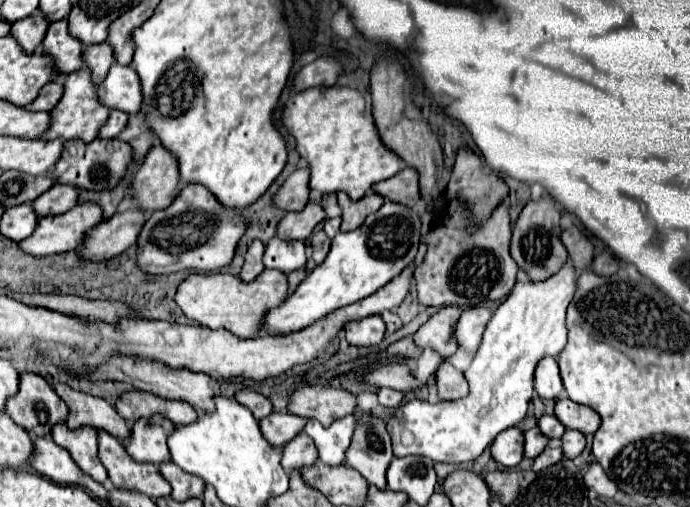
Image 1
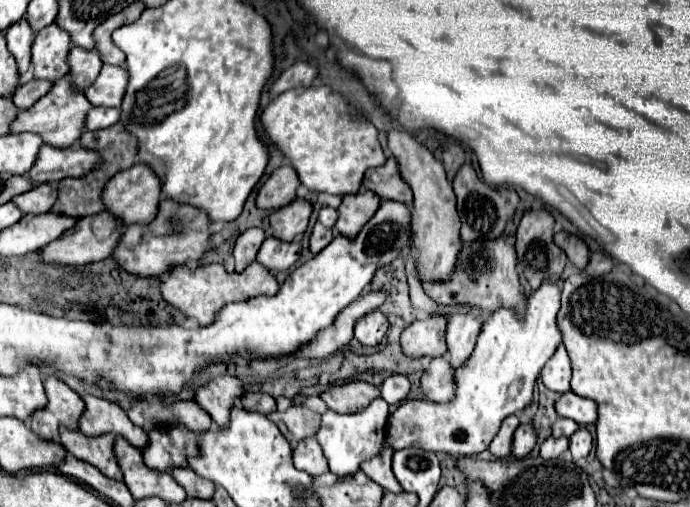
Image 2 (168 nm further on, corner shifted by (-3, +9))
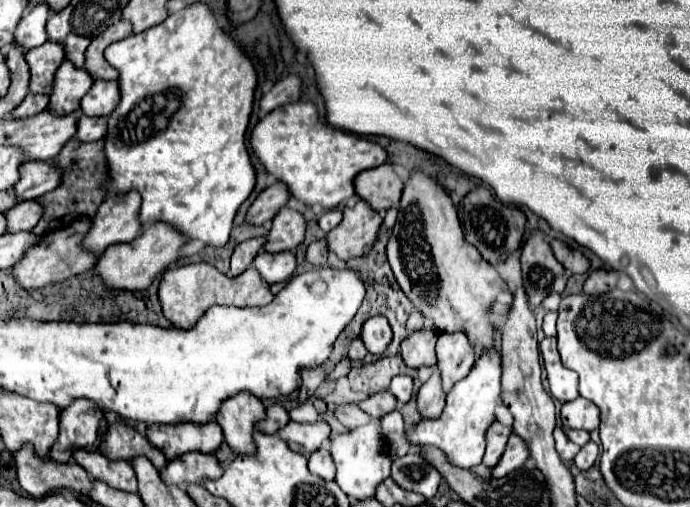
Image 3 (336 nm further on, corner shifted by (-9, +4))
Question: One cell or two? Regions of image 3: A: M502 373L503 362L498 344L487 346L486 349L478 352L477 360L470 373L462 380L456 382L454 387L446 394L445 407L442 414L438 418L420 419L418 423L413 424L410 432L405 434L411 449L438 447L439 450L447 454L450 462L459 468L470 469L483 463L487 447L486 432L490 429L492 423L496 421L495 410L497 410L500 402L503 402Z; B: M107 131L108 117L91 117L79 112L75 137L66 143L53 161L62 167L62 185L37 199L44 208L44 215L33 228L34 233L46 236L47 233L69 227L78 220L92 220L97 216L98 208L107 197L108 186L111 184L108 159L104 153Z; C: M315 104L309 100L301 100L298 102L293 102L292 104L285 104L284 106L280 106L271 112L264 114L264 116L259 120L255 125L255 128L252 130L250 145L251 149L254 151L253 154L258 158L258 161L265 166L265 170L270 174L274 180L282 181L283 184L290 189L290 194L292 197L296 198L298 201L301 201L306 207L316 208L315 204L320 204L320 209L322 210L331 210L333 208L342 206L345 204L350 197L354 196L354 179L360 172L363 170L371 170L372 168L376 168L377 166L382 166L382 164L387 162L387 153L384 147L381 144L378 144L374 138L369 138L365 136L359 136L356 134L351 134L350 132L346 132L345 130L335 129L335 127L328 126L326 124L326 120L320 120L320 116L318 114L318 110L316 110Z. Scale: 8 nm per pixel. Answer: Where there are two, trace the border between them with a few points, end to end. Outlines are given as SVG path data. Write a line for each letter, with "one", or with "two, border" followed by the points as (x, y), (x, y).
A: one
B: two, border (75, 137), (84, 141), (103, 139)
C: one

